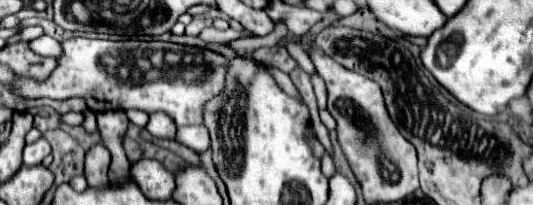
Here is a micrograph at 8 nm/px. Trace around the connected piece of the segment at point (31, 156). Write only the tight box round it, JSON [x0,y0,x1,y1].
[23,136,51,166]

